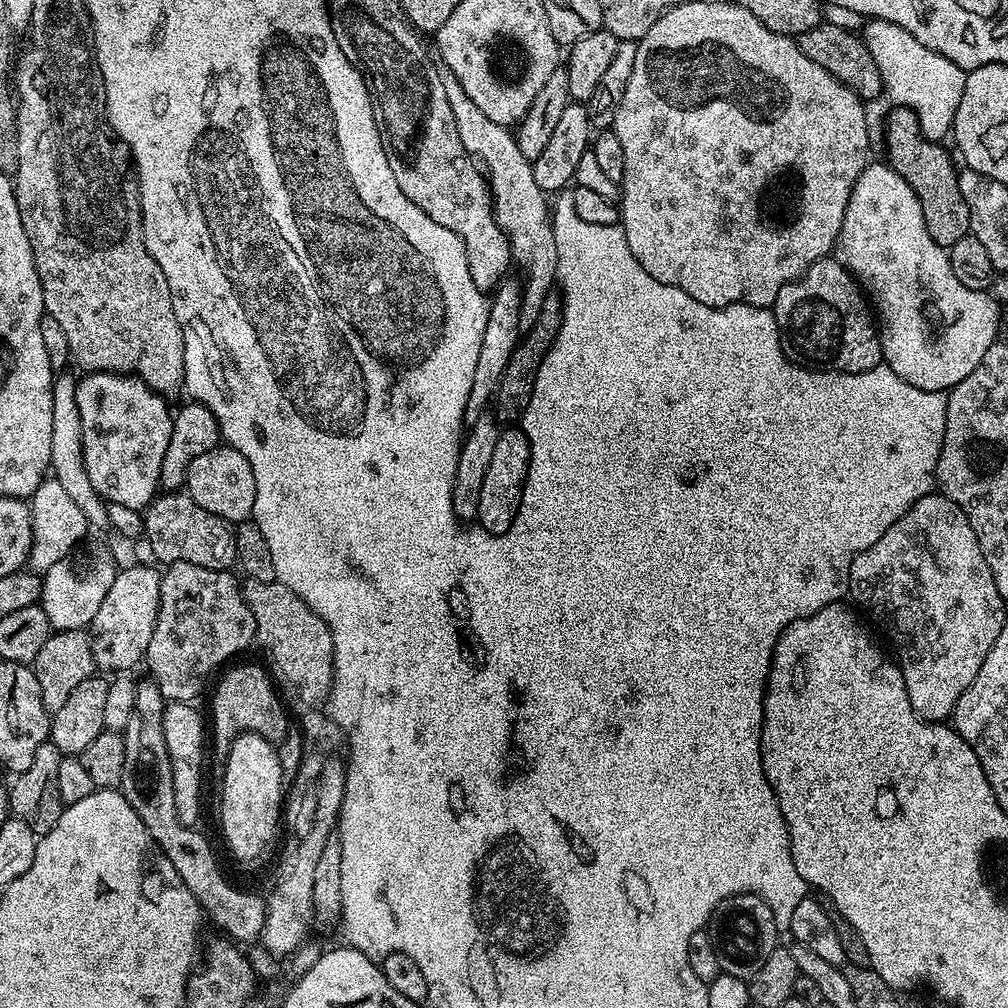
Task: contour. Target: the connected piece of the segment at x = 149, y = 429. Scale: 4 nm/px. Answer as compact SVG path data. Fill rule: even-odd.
M89 372L79 377L76 386L78 410L82 420L82 446L85 452L85 464L88 467L90 482L94 490L108 504L147 509L160 488L162 458L166 455L166 446L170 446L173 409L161 393L140 381L135 374L118 372Z

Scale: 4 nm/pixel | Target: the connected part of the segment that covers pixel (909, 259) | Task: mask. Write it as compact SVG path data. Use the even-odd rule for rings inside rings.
M869 162L862 170L862 174L858 174L848 199L846 214L842 218L842 228L838 230L834 259L852 273L856 283L866 293L867 299L874 305L874 312L878 317L883 363L887 364L890 370L894 370L898 378L910 382L910 386L918 386L922 390L931 392L947 393L958 382L962 382L962 378L966 378L966 374L970 374L970 370L974 370L974 366L982 362L982 354L986 354L986 350L990 350L990 346L997 343L996 327L1000 324L1000 308L996 305L995 298L982 290L970 290L970 286L962 286L962 282L954 278L954 270L950 270L950 258L947 251L942 246L938 246L938 242L930 238L930 230L926 230L926 218L922 218L922 206L918 206L918 198L914 190L910 190L910 182L906 182L906 178L902 178L902 174L894 171L887 162L880 162L880 164Z

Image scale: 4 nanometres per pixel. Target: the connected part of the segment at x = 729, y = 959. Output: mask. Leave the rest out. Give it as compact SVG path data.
M738 892L725 900L712 911L706 931L718 954L718 966L721 972L730 974L734 978L749 981L762 970L766 958L776 951L776 925L778 919L774 909L766 906L762 898L750 892Z

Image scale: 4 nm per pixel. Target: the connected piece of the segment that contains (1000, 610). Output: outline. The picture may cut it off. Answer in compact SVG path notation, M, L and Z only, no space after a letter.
M939 491L918 498L874 546L866 546L850 562L848 590L851 599L856 599L896 643L900 673L916 715L925 722L947 721L958 698L966 694L970 682L982 670L982 662L986 662L986 654L998 642L998 634L1002 634L1006 622L1006 606L998 594L998 586L994 586L994 574L990 574L990 566L982 558L970 518Z

